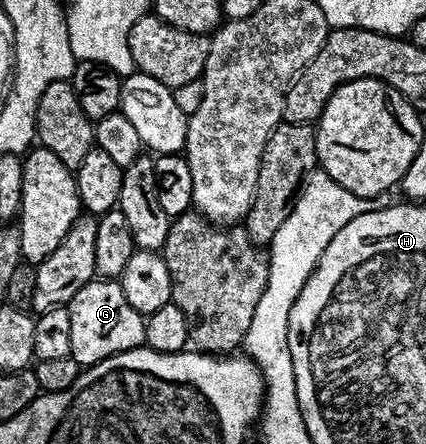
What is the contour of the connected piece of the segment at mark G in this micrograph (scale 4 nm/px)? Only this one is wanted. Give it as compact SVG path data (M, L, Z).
M93 280L89 284L85 284L85 288L81 288L77 292L77 296L73 296L73 300L67 303L66 307L72 331L70 357L77 360L80 368L92 366L109 356L120 354L126 350L140 349L146 343L145 328L147 324L144 315L139 314L137 308L133 308L133 304L129 304L129 300L125 300L125 292L118 281Z

